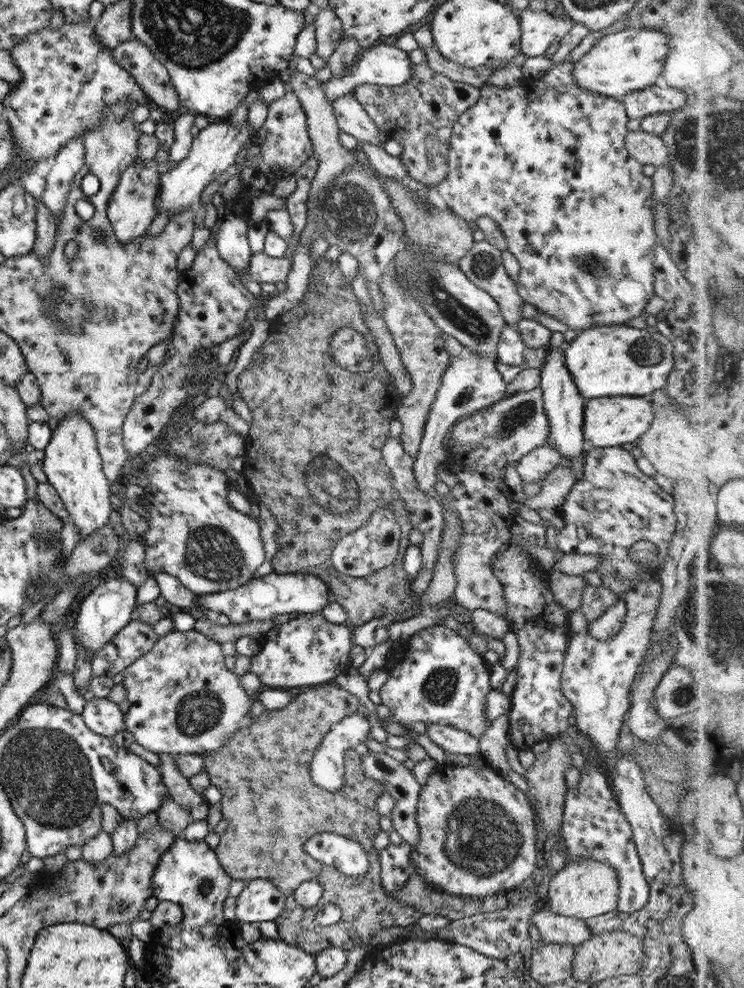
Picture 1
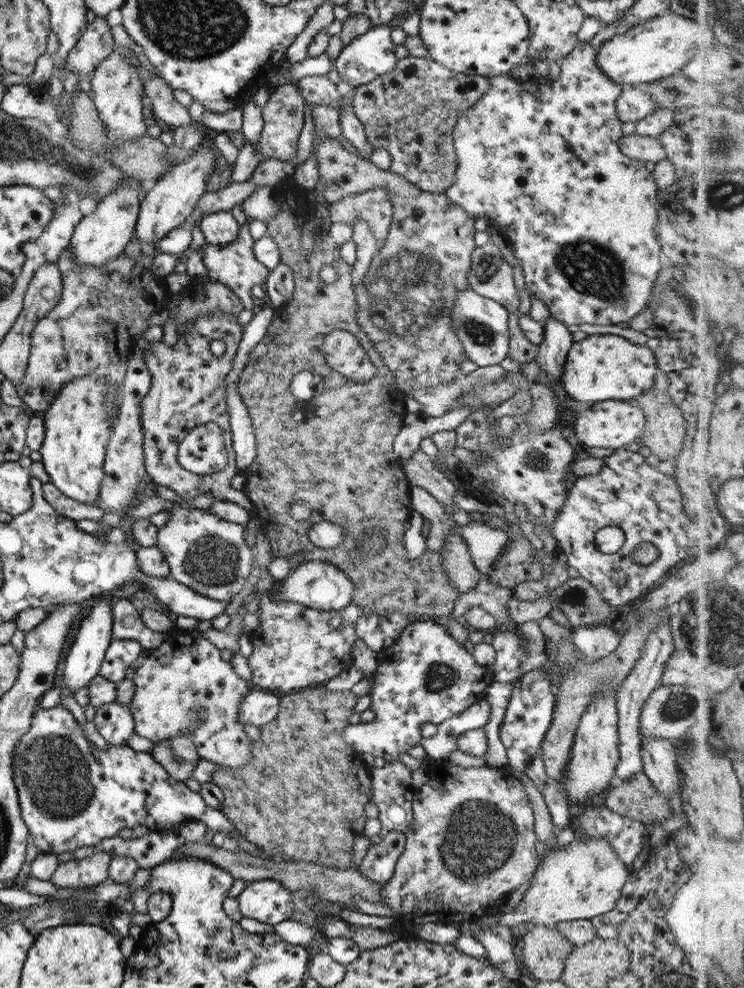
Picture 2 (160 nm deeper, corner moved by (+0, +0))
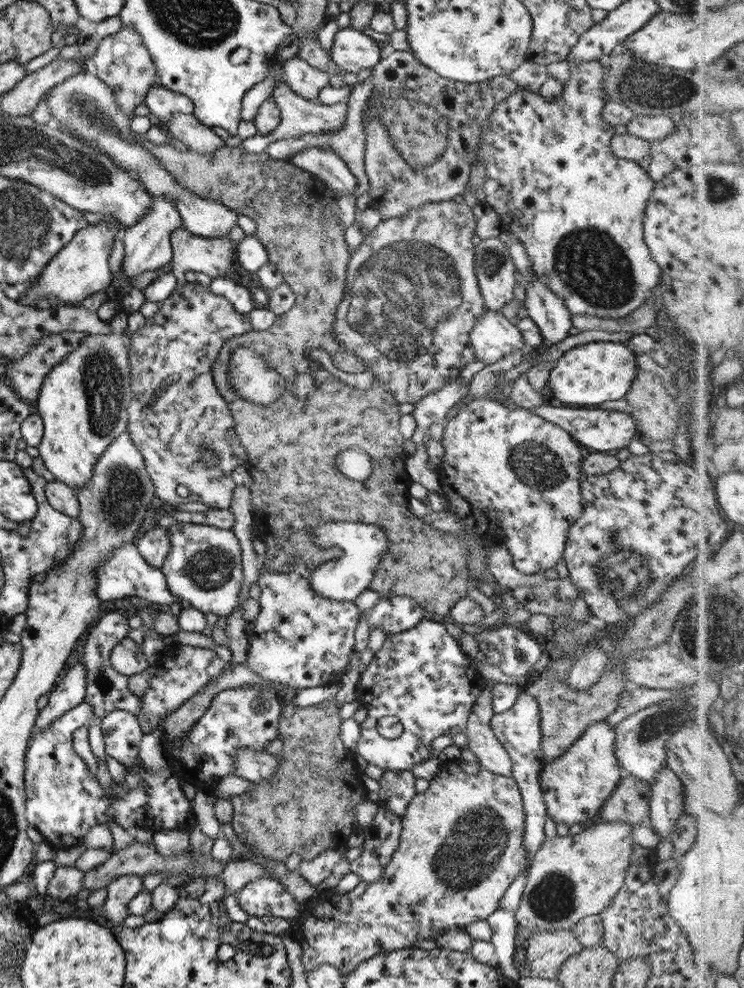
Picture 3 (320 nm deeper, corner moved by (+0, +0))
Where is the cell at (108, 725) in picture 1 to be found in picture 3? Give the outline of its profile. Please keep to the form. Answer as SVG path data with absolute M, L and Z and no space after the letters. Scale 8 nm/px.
M115 710L100 719L99 724L107 756L124 767L140 762L138 744L143 734L134 714Z

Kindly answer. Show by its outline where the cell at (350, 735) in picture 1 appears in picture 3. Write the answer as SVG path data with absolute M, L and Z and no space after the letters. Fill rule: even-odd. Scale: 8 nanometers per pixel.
M421 619L409 630L385 635L382 646L372 654L371 661L358 676L354 688L355 700L366 708L366 718L359 723L359 741L354 752L369 764L384 771L410 771L415 764L431 757L429 745L433 739L450 734L462 733L477 695L485 688L486 679L475 669L470 659L461 651L455 641L444 629L443 622ZM382 716L395 716L403 732L397 738L382 738L375 730L377 720Z

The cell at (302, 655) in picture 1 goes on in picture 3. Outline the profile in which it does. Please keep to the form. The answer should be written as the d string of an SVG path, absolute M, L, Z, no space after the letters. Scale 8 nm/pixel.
M261 558L257 564L258 574L254 582L260 589L259 612L255 619L245 625L248 636L246 661L253 672L269 682L283 684L292 689L313 688L339 682L344 672L347 658L353 646L353 630L357 626L359 611L352 602L337 602L319 596L311 590L308 578L303 578L290 569L277 573L268 572L262 566Z

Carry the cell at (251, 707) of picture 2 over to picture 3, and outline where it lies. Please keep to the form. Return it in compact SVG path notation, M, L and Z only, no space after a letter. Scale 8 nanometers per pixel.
M245 686L235 689L223 689L215 693L209 700L205 712L197 718L191 730L184 734L182 741L165 743L165 753L169 761L169 769L178 779L191 782L197 790L213 794L211 788L216 778L234 774L234 754L236 749L265 751L264 746L277 737L279 715L281 714L282 697L264 687Z

